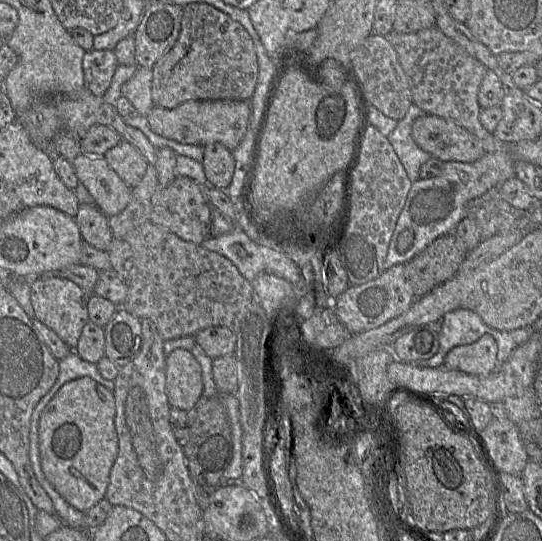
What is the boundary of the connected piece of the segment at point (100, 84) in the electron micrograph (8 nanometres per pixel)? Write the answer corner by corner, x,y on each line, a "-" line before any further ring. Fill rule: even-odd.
114,50
86,51
82,59
84,87
102,97
111,84
118,66

